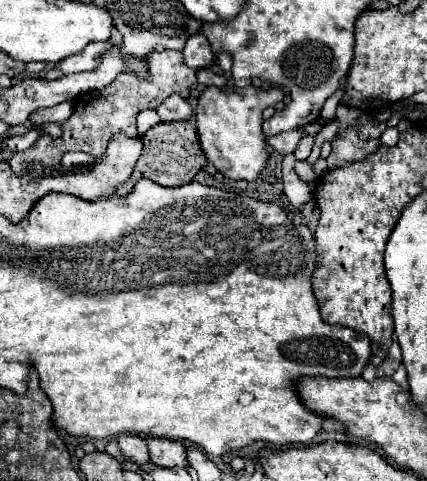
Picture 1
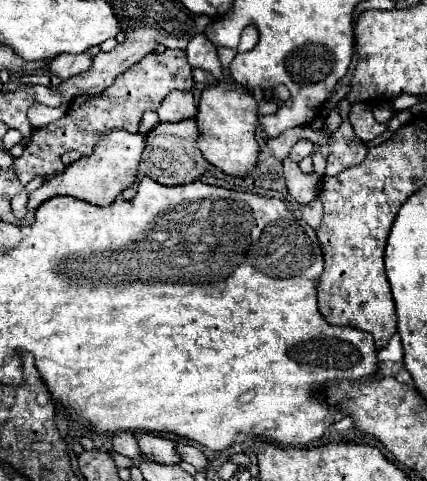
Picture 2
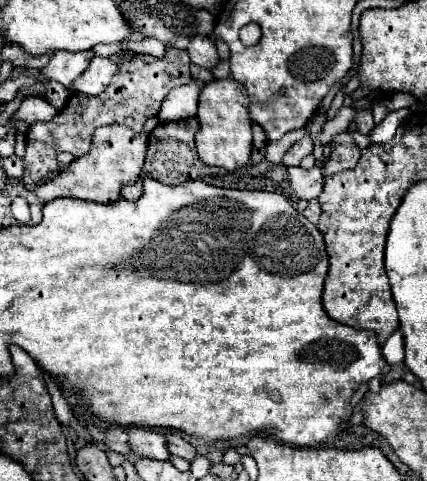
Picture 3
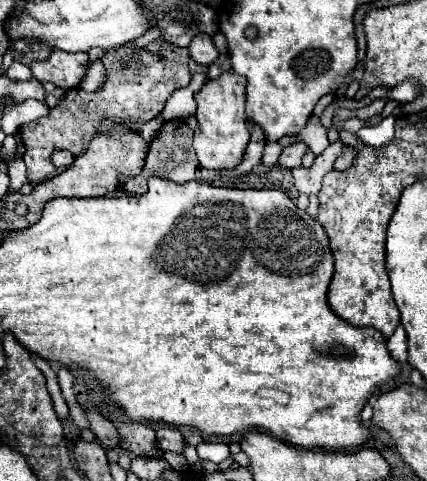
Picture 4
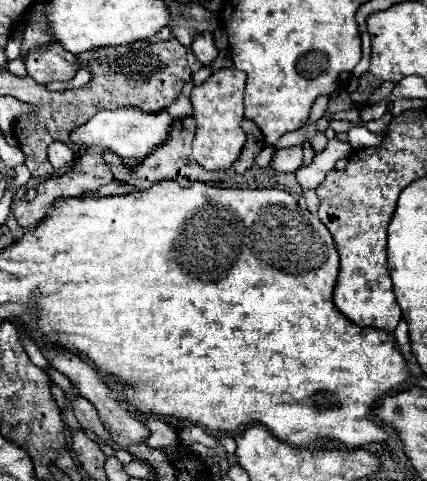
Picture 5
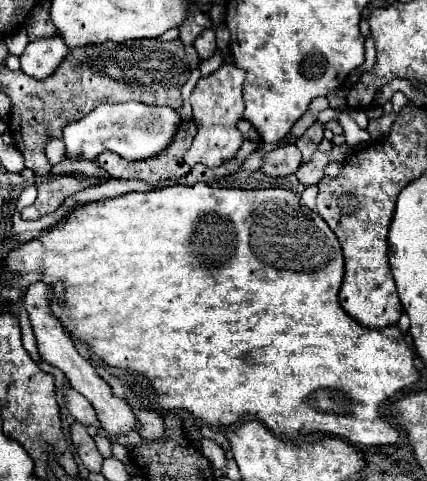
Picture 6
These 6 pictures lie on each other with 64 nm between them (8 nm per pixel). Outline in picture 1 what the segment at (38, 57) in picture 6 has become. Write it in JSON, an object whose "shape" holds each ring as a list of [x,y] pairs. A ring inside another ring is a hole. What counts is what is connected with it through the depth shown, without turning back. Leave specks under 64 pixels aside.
{"shape":[[[114,28],[110,40],[106,40],[106,42],[96,42],[96,44],[88,44],[88,46],[84,48],[84,52],[78,52],[76,56],[68,56],[66,60],[62,60],[62,62],[58,64],[58,68],[60,68],[64,74],[96,70],[98,64],[100,64],[100,56],[104,56],[104,52],[108,52],[110,48],[120,46],[122,42],[122,34]]]}

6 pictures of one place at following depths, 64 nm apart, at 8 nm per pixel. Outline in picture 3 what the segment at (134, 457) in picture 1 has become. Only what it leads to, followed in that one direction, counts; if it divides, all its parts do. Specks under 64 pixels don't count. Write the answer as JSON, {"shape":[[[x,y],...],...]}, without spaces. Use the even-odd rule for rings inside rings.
{"shape":[[[106,426],[104,428],[104,436],[106,436],[106,446],[114,452],[120,452],[120,454],[130,454],[132,448],[128,448],[128,434],[124,428],[118,428],[118,426]]]}

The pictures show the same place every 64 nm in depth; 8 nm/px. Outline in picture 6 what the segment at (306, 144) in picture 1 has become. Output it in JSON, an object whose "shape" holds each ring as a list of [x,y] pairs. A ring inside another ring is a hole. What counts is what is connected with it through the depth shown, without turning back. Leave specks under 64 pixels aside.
{"shape":[[[286,144],[264,156],[262,170],[264,174],[270,174],[270,176],[288,176],[288,174],[294,174],[300,168],[300,164],[302,164],[300,150],[294,144]]]}

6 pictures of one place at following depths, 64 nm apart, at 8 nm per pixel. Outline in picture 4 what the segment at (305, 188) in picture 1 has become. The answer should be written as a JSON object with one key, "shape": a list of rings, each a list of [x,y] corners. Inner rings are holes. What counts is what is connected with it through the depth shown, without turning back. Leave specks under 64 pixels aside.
{"shape":[[[334,142],[314,160],[314,164],[310,168],[302,168],[302,166],[292,168],[292,176],[294,176],[294,184],[296,184],[298,192],[306,194],[306,196],[318,194],[324,174],[332,170],[332,164],[334,164],[336,156],[340,156],[344,152],[344,148],[346,146],[342,142]]]}

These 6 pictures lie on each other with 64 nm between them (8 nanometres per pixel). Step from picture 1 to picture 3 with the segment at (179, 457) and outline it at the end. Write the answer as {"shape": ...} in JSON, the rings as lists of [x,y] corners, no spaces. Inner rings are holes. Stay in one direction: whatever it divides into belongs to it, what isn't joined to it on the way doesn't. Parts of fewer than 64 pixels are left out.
{"shape":[[[130,426],[130,428],[126,428],[126,432],[130,436],[132,452],[138,458],[170,460],[170,452],[168,452],[164,434],[152,430],[152,428],[144,428],[144,426]]]}

